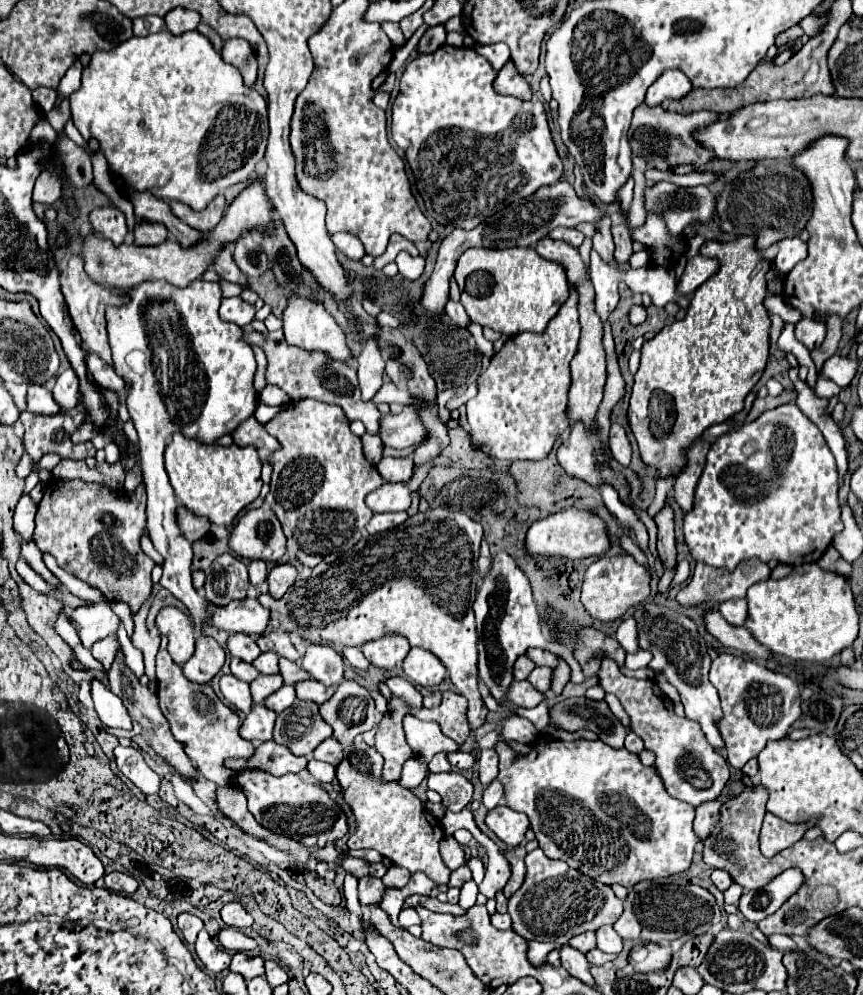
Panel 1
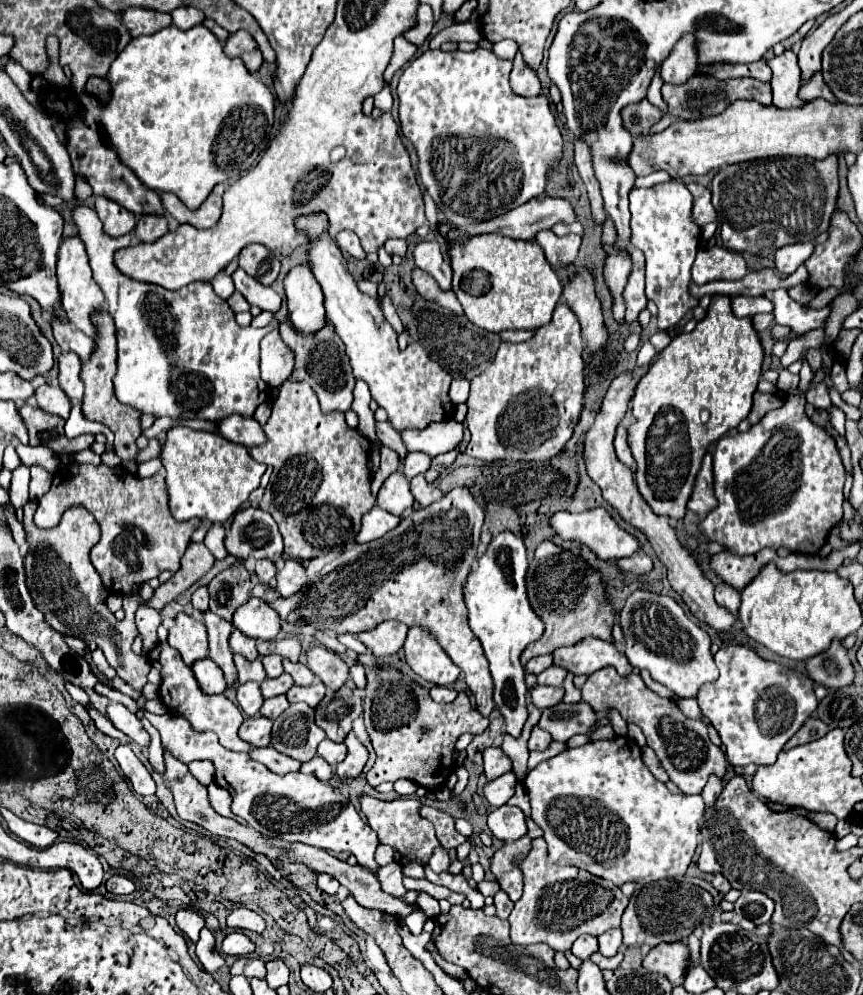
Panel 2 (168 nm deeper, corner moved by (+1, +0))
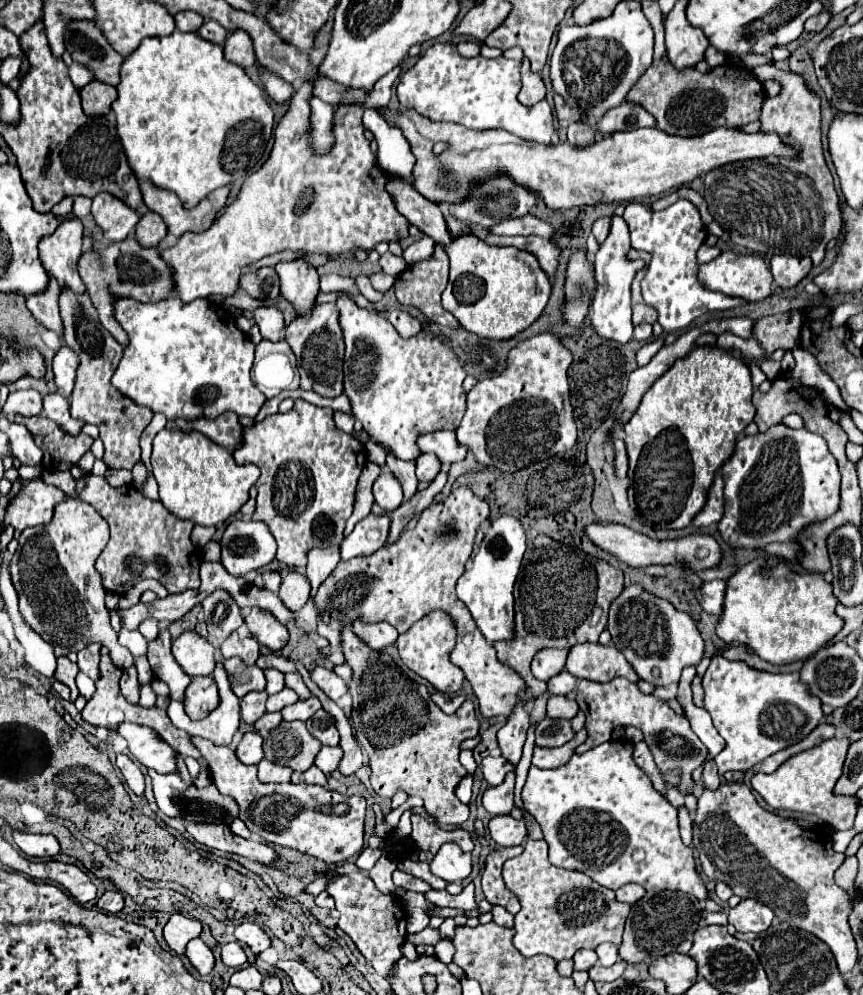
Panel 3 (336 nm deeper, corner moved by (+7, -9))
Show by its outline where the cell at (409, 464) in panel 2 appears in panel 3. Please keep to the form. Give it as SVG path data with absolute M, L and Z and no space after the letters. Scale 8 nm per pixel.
M423 454L417 460L417 478L419 482L431 482L441 470L441 462L435 454Z

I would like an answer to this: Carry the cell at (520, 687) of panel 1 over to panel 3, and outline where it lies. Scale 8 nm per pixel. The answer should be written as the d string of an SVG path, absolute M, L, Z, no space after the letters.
M551 696L547 702L547 716L551 718L565 718L571 720L579 712L579 706L575 700L569 700L565 696Z

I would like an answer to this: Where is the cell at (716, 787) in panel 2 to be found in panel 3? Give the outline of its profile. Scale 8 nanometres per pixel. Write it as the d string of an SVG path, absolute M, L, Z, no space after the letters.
M709 760L705 764L705 770L703 770L703 784L711 790L719 788L719 774L717 774L717 764L713 760Z

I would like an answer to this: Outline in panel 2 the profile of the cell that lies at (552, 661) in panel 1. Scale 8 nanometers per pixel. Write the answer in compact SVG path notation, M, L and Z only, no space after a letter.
M585 639L571 647L561 647L553 651L553 665L565 667L573 675L591 675L593 671L611 665L619 671L619 675L629 675L631 665L623 653L617 651L613 643L605 643L601 639Z

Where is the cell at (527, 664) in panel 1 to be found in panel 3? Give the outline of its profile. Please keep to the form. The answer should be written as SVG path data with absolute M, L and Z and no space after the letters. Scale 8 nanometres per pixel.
M541 648L531 664L531 670L535 674L535 678L539 680L549 680L551 676L559 674L565 668L565 660L567 660L569 650L567 648Z

